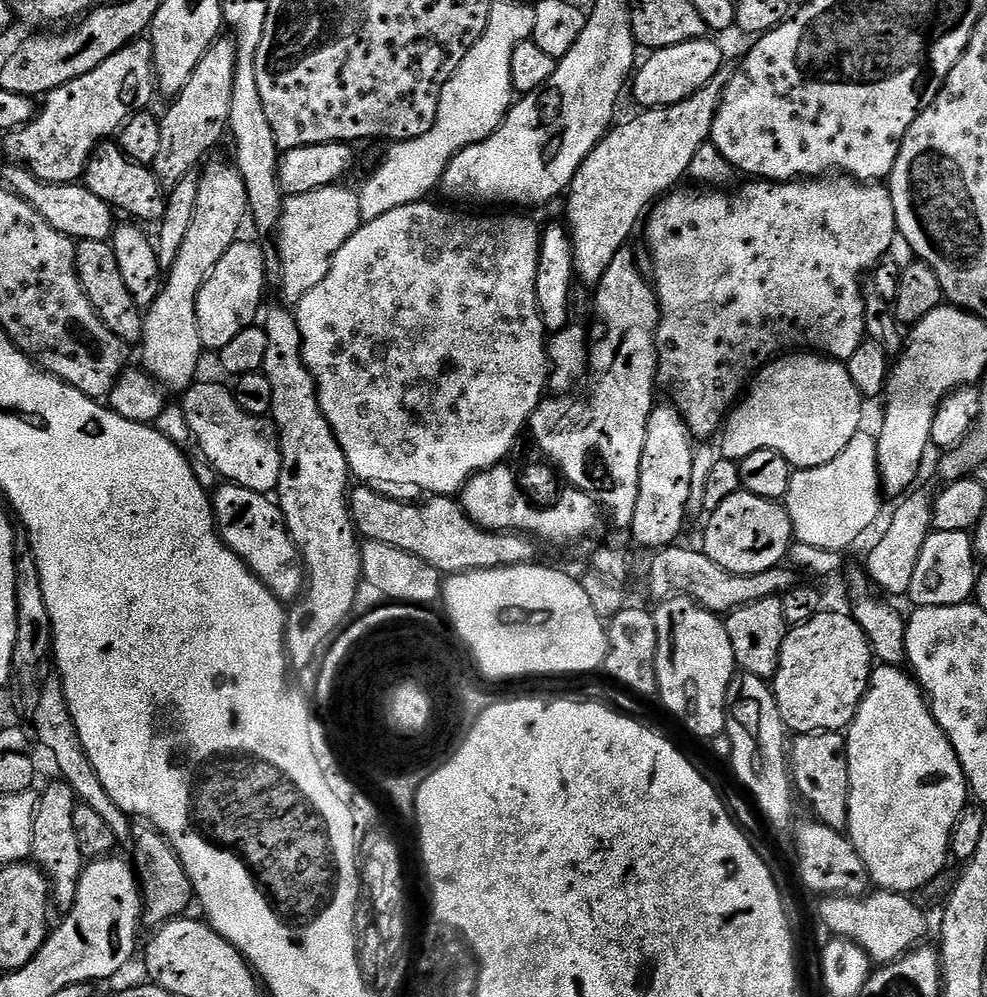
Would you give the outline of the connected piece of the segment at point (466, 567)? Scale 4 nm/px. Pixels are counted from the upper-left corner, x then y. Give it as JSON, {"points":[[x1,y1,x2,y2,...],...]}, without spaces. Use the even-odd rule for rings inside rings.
{"points":[[353,487,348,494,348,513,357,533,365,541,384,543,416,555,441,574,509,568,531,564,537,559,537,545,532,537,523,532,491,532,479,528,453,497,434,496,425,499,425,504,403,504,400,500,379,496,375,487,356,487,360,488]]}

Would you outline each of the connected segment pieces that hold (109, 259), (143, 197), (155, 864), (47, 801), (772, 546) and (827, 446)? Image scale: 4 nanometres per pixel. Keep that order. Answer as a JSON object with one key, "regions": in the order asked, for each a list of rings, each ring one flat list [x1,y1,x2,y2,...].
{"regions":[[[82,240,76,244,76,273,86,298,94,306,98,318,126,346,139,345,144,337,144,318,141,309,130,298,122,273,118,271,118,258,108,240]],[[102,142,92,151,92,157,82,177,85,188,89,188,102,202,111,204,117,213,125,212,125,217,136,222,160,221,164,216,165,189,160,186,160,179,147,164,136,164,120,152,119,143]],[[139,818,131,821,131,851,136,851,134,868,138,873,138,883,142,889,142,920,149,929,155,930,162,924,183,917,188,903,193,903,194,893,182,866,180,856,168,845,168,840,149,822]],[[52,782,39,797,34,814,34,842,31,859,37,868,48,878,48,887,53,893,75,893,80,873,84,871,85,859,78,850,78,842,74,835,74,810,78,803,70,786,63,782]],[[743,490,730,494,730,498,726,498,726,502,722,502,722,506,718,506,707,519,702,551,714,558,722,570,730,570,734,576,762,574,762,570,777,567,794,543,787,508,775,500,758,498,758,494]],[[808,350,781,355,756,373,742,399,729,411,718,436,719,455,739,462,754,454,754,450,774,450,796,470,826,466,826,462,834,462,834,458,850,446,850,438,861,431,860,403,862,397,858,386,854,386,854,378,850,378,847,363]]]}

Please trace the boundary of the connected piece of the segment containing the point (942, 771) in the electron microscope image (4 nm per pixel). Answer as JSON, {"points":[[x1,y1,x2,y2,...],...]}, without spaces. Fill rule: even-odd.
{"points":[[880,664,873,667,872,676,868,679,868,690,864,694,852,723,846,729,848,742,848,827,846,835,856,848,857,854,868,871,868,879,877,889,885,892,899,892,901,894,916,894,919,888,924,888,944,868,944,863,950,860,948,843,950,842,950,830,954,830,954,822,958,822,958,814,970,803,970,789,968,779,964,777,962,766,956,757,954,746,946,738,946,734,938,726,936,719,932,717,931,710,924,699,924,692,919,684,903,667,890,664]]}

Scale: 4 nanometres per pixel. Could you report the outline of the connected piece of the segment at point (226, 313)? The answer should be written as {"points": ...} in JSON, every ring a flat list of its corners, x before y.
{"points":[[237,239,236,243,230,246,230,250,222,254,222,258,214,266,198,294,198,338,205,350,224,348,226,342,242,334,242,330,253,327,261,315,260,303,264,300,266,279,264,248,244,239]]}

